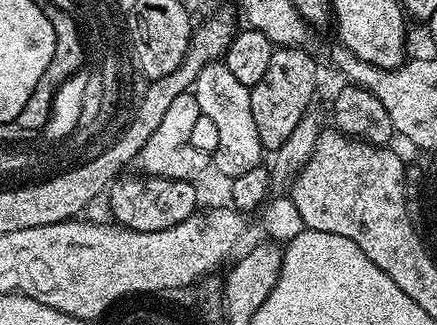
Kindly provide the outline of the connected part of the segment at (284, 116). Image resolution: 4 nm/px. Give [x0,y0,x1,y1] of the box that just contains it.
[250,46,316,152]

